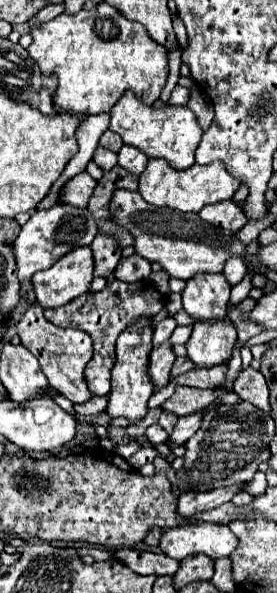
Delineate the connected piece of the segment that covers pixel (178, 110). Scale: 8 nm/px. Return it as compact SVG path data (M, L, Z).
M126 91L124 97L110 111L110 129L122 137L126 145L140 149L148 157L166 159L174 169L188 169L194 165L194 153L202 137L202 127L198 125L196 115L182 105L164 105L160 109L148 107L132 91Z

